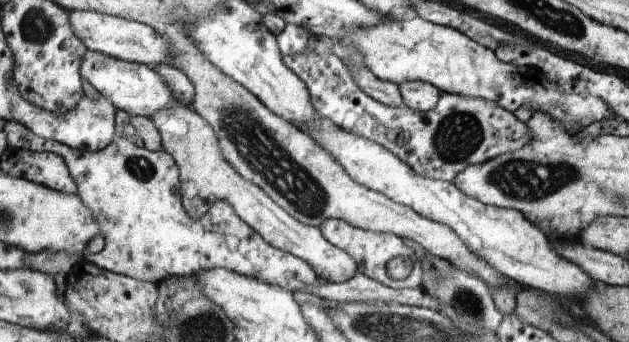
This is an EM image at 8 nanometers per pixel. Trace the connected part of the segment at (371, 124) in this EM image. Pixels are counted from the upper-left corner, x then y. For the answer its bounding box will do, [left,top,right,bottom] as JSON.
[284,35,533,182]

